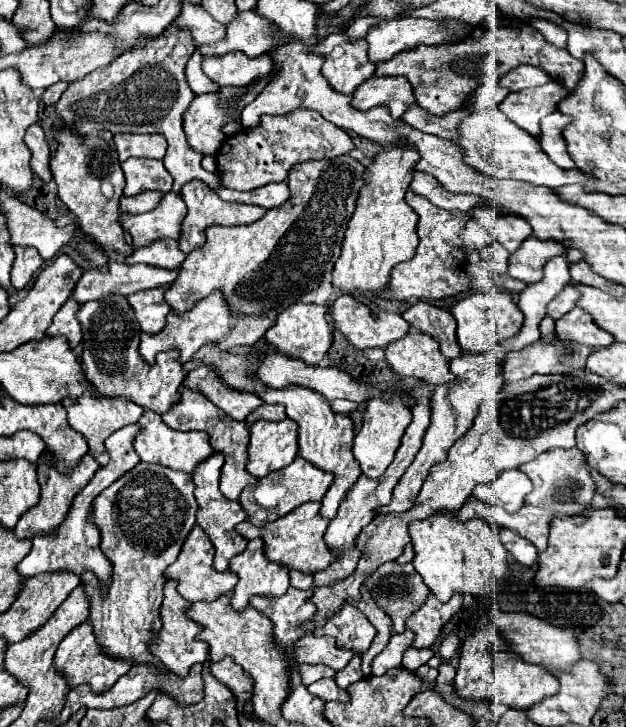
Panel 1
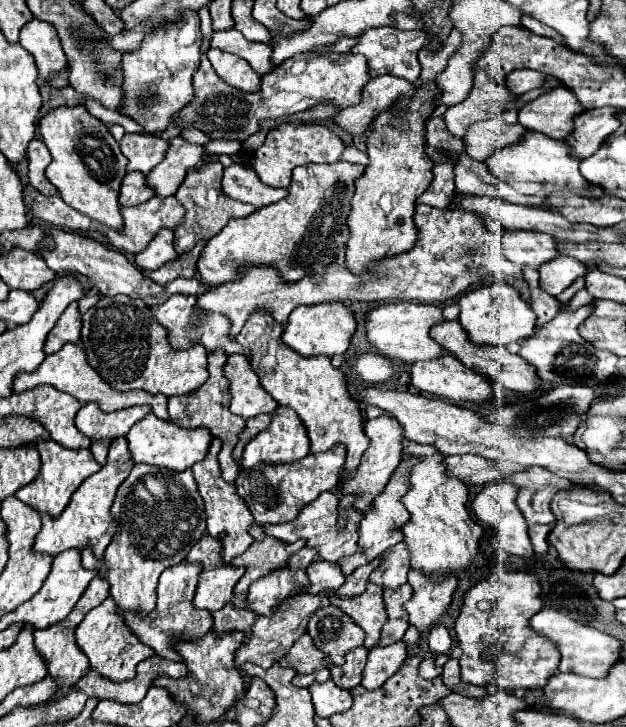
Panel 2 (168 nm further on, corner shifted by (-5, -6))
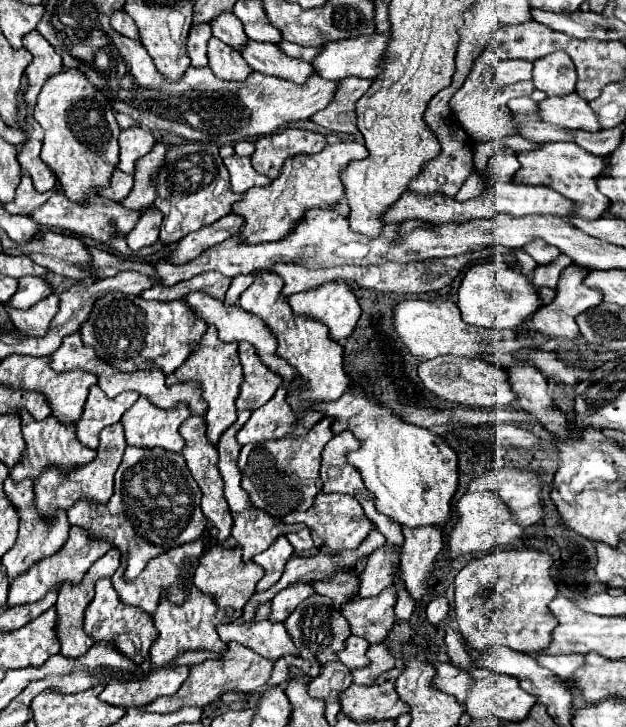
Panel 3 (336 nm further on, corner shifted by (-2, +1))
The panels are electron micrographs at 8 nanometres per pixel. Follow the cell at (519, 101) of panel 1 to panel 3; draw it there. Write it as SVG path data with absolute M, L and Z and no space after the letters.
M575 92L561 98L545 98L543 102L539 102L539 108L541 108L539 114L545 122L557 124L561 128L587 132L601 130L591 106L585 100L581 100L581 96Z

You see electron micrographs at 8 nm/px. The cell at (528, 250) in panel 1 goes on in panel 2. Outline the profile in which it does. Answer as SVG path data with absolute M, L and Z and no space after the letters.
M558 255L556 259L552 259L552 263L544 263L544 267L538 269L540 289L556 297L578 275L586 275L588 269L590 267L584 267L584 263L576 263L576 259L568 259L568 255Z

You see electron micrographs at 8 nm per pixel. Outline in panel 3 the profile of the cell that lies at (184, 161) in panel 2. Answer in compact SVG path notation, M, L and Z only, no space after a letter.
M157 142L149 154L145 154L141 160L137 160L137 168L133 174L133 188L121 204L129 210L141 210L153 204L155 200L155 178L159 168L163 166L167 146Z

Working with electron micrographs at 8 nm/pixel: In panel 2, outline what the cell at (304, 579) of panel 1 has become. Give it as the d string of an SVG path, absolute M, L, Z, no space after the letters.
M304 547L290 559L288 567L292 567L292 569L308 569L314 563L314 559L316 559L316 551L312 551L310 547Z

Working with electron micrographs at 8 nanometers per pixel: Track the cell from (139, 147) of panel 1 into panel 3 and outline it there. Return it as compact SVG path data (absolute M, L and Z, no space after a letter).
M131 126L127 130L121 130L119 134L119 146L121 146L121 152L119 152L119 162L117 162L117 168L121 172L127 172L127 174L133 174L135 170L135 160L145 156L155 144L155 138L149 130L143 130L139 126Z

